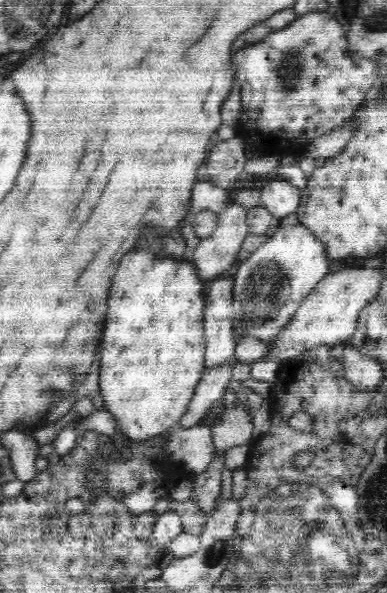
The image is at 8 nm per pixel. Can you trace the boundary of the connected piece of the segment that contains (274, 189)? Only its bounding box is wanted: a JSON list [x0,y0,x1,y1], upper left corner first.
[261,177,301,220]

